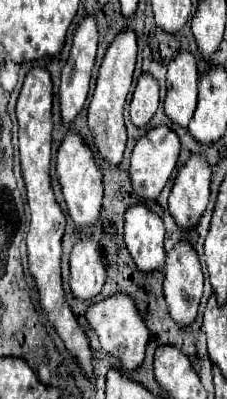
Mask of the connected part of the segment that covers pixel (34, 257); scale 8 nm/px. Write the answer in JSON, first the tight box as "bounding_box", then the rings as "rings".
{"bounding_box":[16,67,92,379],"rings":[[[32,67],[24,79],[18,103],[16,103],[16,119],[20,127],[20,163],[22,163],[22,175],[28,189],[28,205],[32,223],[26,235],[28,243],[28,263],[30,273],[36,279],[36,287],[40,293],[40,303],[44,307],[44,313],[48,321],[56,327],[60,339],[68,347],[68,351],[78,359],[78,363],[84,369],[84,375],[92,379],[92,351],[90,351],[90,339],[86,331],[78,325],[78,319],[74,317],[66,295],[62,287],[62,269],[60,269],[60,257],[62,257],[62,235],[66,229],[66,215],[62,213],[54,191],[52,191],[52,177],[50,177],[50,145],[52,145],[52,79],[46,69]]]}

